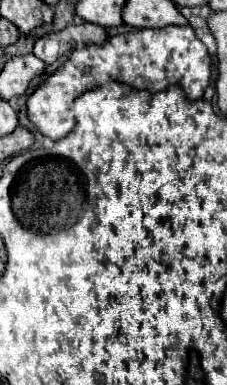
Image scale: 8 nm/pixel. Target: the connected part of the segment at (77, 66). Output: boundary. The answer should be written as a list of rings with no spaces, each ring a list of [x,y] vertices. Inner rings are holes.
[[[168,25],[162,29],[138,29],[110,37],[102,45],[84,45],[74,49],[68,61],[42,81],[26,101],[26,115],[32,125],[50,139],[62,139],[76,125],[70,115],[72,101],[88,89],[108,81],[122,81],[136,89],[164,91],[168,85],[180,85],[186,97],[202,99],[210,83],[210,55],[190,25]]]

